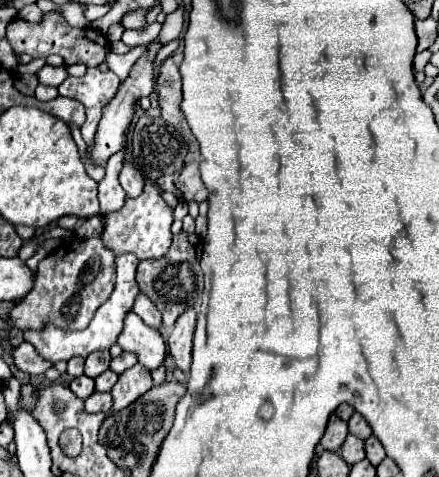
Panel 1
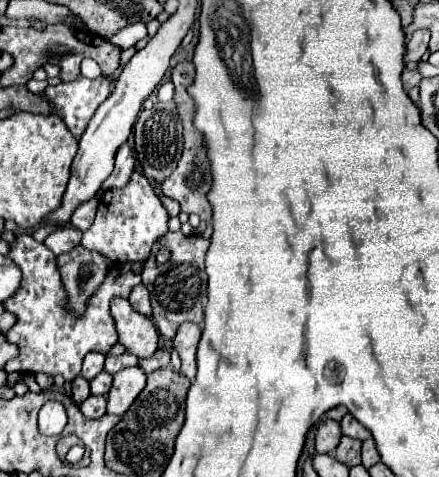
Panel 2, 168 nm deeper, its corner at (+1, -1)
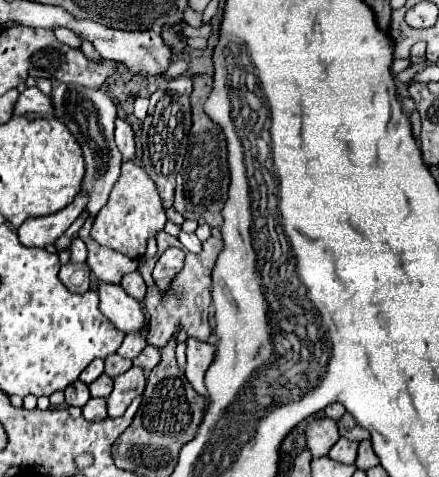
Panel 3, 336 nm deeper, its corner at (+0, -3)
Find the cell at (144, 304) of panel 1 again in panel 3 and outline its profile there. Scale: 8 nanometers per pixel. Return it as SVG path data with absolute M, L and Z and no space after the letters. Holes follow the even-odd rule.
M132 271L132 273L124 275L120 285L122 285L122 287L124 287L124 291L126 291L126 293L130 293L138 303L142 303L144 295L146 295L146 283L144 283L144 279L140 277L140 273L138 273L138 271Z

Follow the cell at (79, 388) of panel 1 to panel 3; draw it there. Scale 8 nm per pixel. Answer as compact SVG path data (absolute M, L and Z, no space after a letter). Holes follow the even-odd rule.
M74 381L70 387L64 389L66 393L66 405L78 405L84 407L84 403L90 399L90 391L88 385L82 381Z

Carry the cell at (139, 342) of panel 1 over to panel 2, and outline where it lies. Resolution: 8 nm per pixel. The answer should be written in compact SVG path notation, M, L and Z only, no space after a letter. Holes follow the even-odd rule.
M123 297L111 299L111 315L119 333L119 343L137 357L151 357L159 347L159 333L149 317L137 313Z

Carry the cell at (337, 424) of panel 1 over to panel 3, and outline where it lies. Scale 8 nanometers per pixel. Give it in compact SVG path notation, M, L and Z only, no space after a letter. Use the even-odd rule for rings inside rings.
M316 417L306 427L306 445L314 457L328 455L328 451L338 439L340 439L338 425L328 417Z

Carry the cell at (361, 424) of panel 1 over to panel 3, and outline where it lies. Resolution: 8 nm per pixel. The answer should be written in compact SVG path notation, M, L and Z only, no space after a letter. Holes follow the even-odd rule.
M344 413L342 415L342 419L338 421L338 429L340 429L340 435L346 437L346 439L350 439L350 441L370 439L370 433L364 427L360 427L350 413Z

